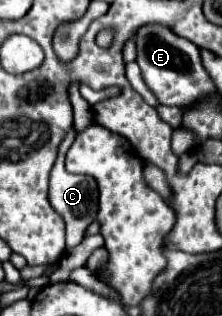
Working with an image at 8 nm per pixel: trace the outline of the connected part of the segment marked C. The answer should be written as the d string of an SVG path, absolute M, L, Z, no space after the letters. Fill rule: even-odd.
M72 126L70 132L64 136L64 142L60 144L56 164L54 164L52 172L50 172L50 188L48 188L48 198L50 198L52 208L66 222L66 248L74 248L74 246L78 246L82 242L84 230L94 222L96 212L98 212L98 186L96 186L96 180L92 176L76 176L76 174L70 174L64 168L64 156L68 152L68 148L72 146L74 138L76 138L76 130Z

